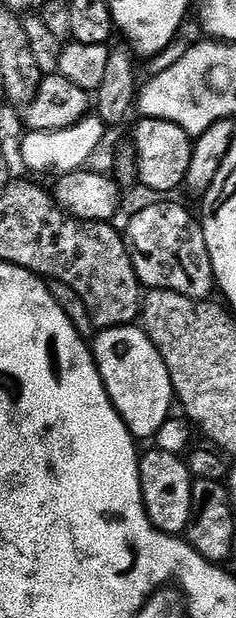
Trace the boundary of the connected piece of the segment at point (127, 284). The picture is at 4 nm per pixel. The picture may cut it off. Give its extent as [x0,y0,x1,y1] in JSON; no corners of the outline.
[32,198,144,328]

